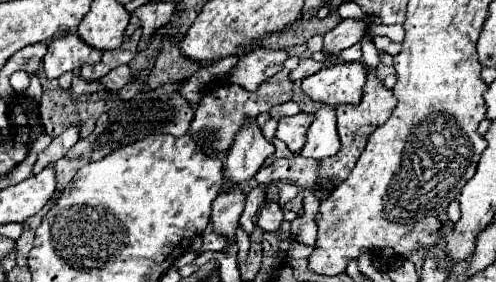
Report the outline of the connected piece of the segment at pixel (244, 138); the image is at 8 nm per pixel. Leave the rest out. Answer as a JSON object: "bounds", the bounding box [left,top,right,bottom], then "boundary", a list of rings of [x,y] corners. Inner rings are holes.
{"bounds":[224,123,274,187],"boundary":[[[256,123],[248,125],[240,137],[236,137],[236,145],[232,145],[226,167],[224,167],[224,179],[232,187],[246,185],[254,173],[262,167],[264,159],[274,153],[274,145],[268,143]]]}

